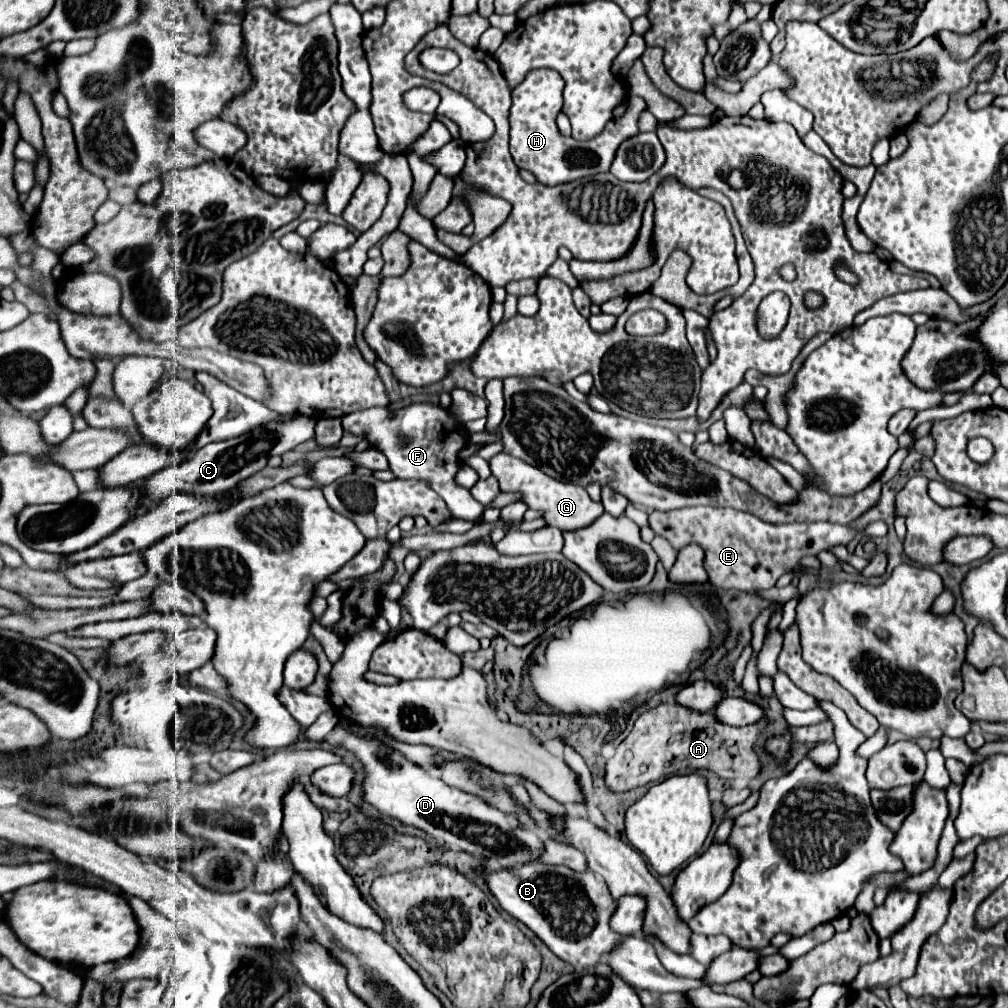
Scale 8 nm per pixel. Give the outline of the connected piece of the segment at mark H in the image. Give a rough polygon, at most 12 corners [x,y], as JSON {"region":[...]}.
{"region":[[533,70],[513,90],[509,152],[547,186],[609,172],[639,132],[641,96],[589,142],[555,118],[565,82]]}

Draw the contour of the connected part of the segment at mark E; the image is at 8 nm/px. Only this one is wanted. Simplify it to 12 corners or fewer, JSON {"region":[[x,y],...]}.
{"region":[[733,508],[651,512],[675,550],[699,544],[715,588],[773,588],[841,524],[769,524]]}

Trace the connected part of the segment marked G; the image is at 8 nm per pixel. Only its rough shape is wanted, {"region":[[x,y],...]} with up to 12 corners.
{"region":[[505,452],[489,460],[501,492],[541,510],[549,526],[585,528],[605,510]]}

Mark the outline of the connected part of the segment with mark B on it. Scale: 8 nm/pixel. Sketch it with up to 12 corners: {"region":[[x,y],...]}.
{"region":[[481,866],[499,906],[575,970],[619,942],[601,876]]}

